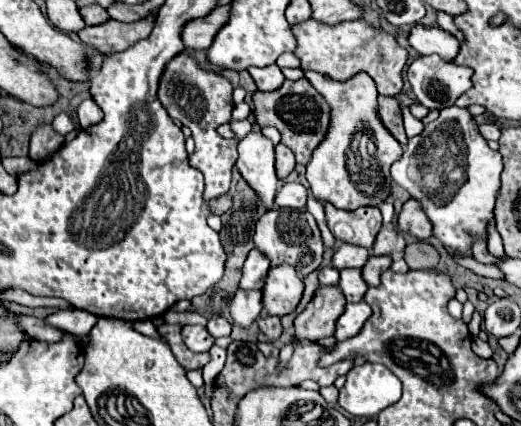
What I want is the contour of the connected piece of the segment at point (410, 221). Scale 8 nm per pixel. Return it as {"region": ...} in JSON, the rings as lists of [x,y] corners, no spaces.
{"region":[[[408,199],[404,203],[398,215],[398,227],[414,239],[428,239],[432,235],[432,223],[426,219],[426,213],[416,199]]]}

